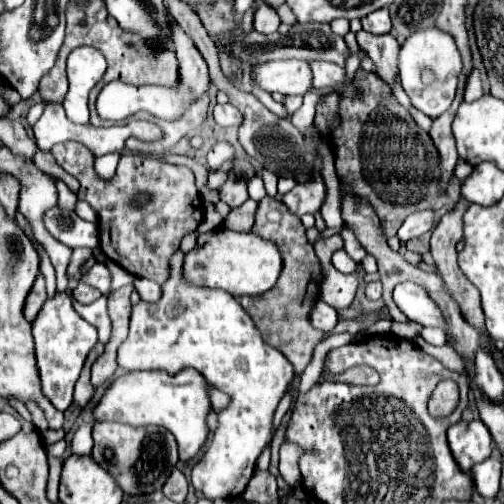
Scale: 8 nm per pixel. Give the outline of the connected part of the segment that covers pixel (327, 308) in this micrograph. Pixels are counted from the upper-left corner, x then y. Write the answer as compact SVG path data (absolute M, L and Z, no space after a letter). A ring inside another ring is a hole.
M317 301L315 307L311 309L309 321L315 329L319 329L323 333L331 333L335 329L335 325L339 323L339 313L331 305L327 305L323 301Z

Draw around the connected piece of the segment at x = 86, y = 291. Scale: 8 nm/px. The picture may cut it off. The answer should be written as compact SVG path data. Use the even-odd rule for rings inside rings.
M79 283L79 285L75 287L75 291L73 291L73 297L75 297L81 305L89 305L89 303L93 303L95 299L99 299L101 293L99 293L95 287L91 287L91 285Z

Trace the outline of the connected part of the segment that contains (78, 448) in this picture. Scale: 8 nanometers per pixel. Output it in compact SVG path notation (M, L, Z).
M85 423L77 429L71 441L71 453L73 455L91 455L93 439L91 439L91 423Z

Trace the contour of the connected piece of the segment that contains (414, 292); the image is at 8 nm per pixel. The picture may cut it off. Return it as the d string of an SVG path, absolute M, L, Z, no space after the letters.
M402 282L393 289L393 301L397 303L397 307L415 323L429 327L429 325L437 325L441 329L447 331L447 325L441 317L441 311L437 309L437 305L429 299L427 291L421 285L409 282Z

